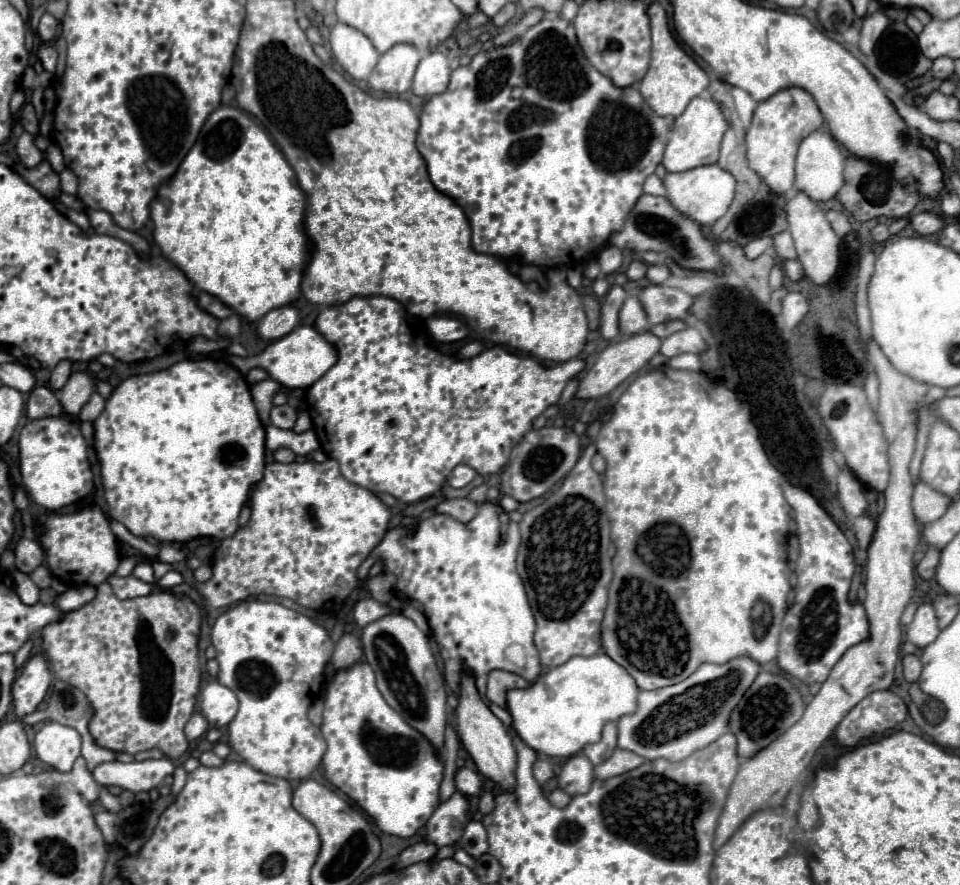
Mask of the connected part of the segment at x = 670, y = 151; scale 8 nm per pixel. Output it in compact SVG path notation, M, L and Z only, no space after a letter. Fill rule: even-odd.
M694 97L688 103L686 111L680 117L676 117L674 129L670 133L670 141L668 141L666 151L664 151L662 165L666 167L668 173L678 173L678 171L694 169L698 165L716 163L718 153L720 153L720 141L722 141L722 135L724 135L726 127L728 127L726 117L724 117L720 105L714 99Z

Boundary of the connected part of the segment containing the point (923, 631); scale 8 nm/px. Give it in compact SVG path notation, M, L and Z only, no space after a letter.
M928 603L920 605L914 615L914 621L906 627L906 639L910 643L914 643L918 649L924 649L938 637L938 633L940 633L940 629L936 623L934 607Z

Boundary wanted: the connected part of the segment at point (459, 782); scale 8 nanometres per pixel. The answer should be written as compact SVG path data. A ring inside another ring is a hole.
M462 767L462 769L456 771L454 781L456 781L456 789L460 793L464 793L464 795L482 795L482 777L476 771L472 771L468 767Z

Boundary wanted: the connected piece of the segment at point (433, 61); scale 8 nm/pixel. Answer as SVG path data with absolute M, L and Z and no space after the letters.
M430 51L418 63L418 69L412 81L412 93L430 97L430 95L442 93L448 87L448 81L450 81L448 57L440 51Z

